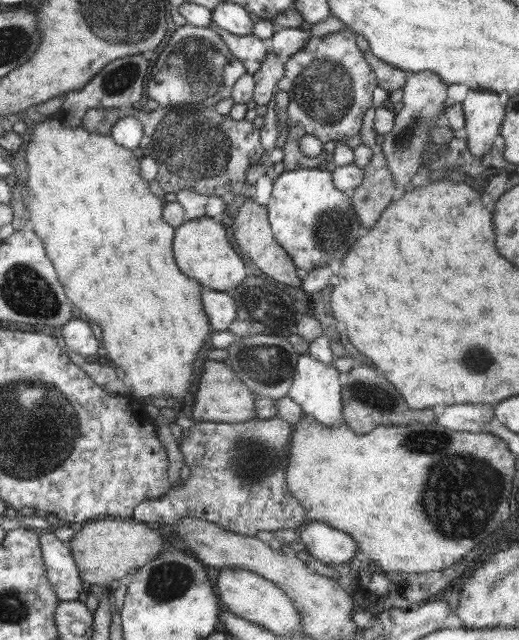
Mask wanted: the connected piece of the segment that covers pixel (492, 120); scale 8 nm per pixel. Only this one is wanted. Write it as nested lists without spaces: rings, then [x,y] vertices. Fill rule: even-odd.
[[[468,90],[460,104],[465,122],[467,151],[479,158],[491,151],[491,144],[500,135],[503,108],[494,92]]]

